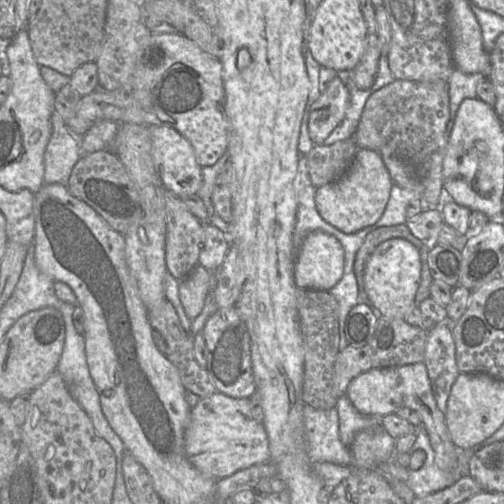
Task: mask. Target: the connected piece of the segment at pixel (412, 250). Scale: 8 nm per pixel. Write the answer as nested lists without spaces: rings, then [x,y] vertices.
[[[389,239],[374,250],[364,270],[365,292],[380,315],[389,319],[404,319],[415,307],[415,295],[421,279],[419,250],[405,239]]]

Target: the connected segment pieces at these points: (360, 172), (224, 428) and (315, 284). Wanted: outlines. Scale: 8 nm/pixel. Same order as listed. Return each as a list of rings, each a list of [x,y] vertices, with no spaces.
[[[359,149],[351,165],[339,179],[316,189],[316,208],[327,223],[343,233],[354,234],[380,219],[393,185],[382,156],[373,150]]]
[[[220,392],[200,398],[190,410],[185,433],[185,453],[194,467],[215,481],[270,461],[268,435],[264,425],[254,419],[249,400]]]
[[[313,231],[304,238],[294,266],[299,289],[329,291],[342,278],[345,253],[331,234]]]

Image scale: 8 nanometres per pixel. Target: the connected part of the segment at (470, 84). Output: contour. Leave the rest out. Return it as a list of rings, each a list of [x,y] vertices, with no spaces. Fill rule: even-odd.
[[[454,68],[449,79],[449,107],[450,117],[453,121],[459,105],[464,99],[477,98],[477,87],[479,83],[488,80],[482,74],[466,74]]]

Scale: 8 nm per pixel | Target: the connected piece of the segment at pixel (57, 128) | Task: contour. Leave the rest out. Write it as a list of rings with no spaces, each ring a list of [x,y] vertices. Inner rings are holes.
[[[53,112],[51,122],[52,131],[44,154],[44,182],[66,186],[73,167],[82,155],[79,140],[70,133],[58,112]]]

